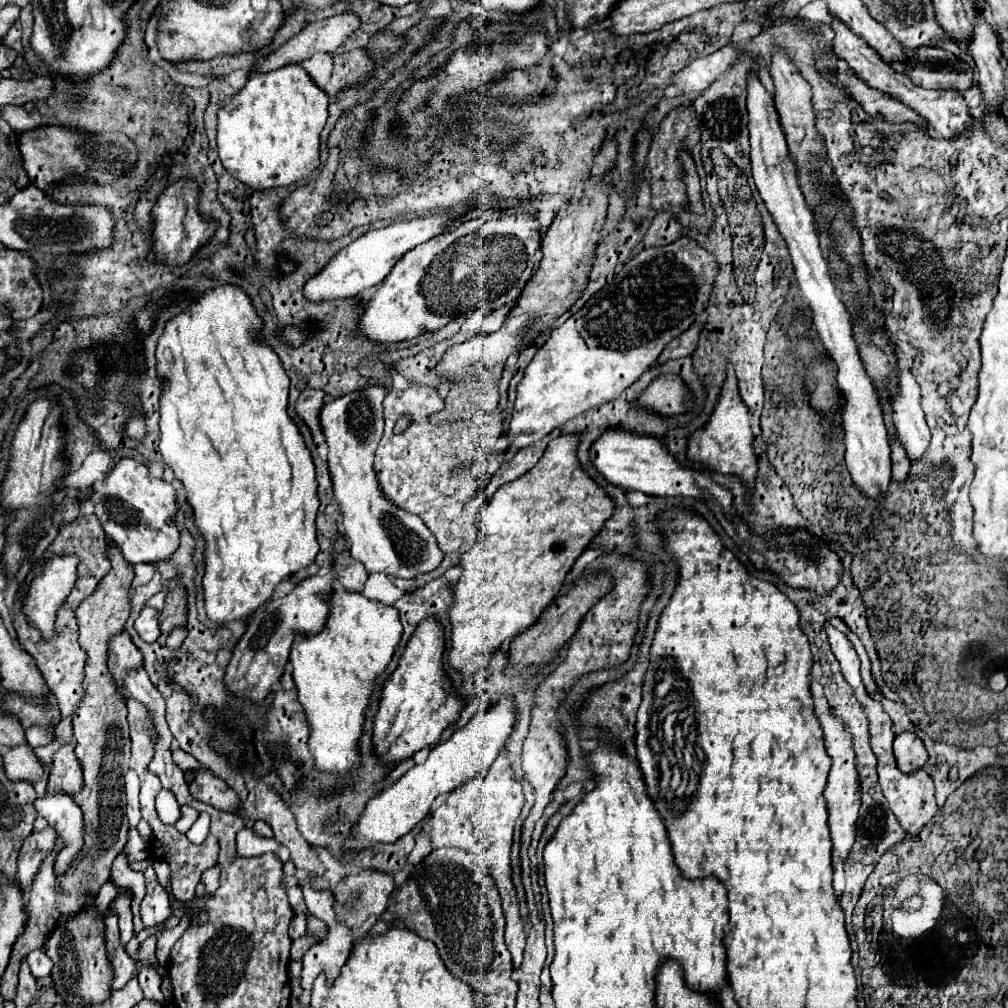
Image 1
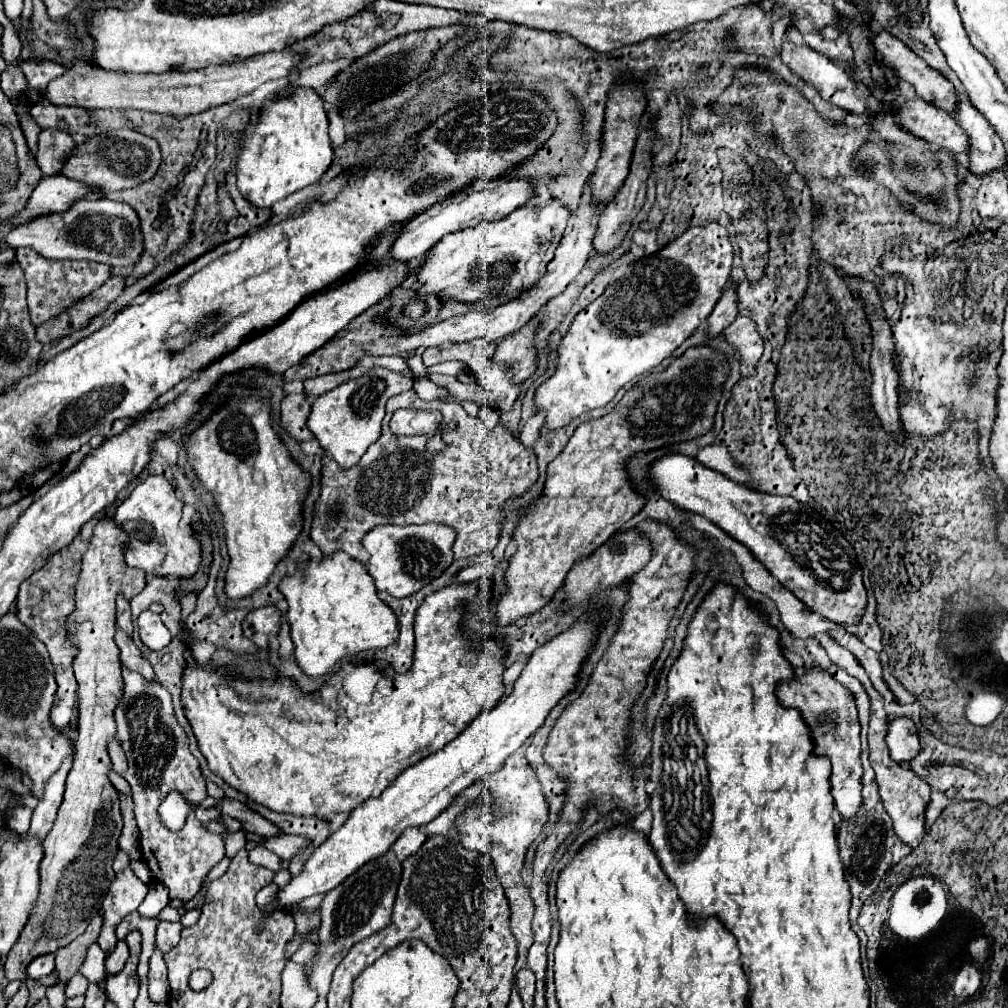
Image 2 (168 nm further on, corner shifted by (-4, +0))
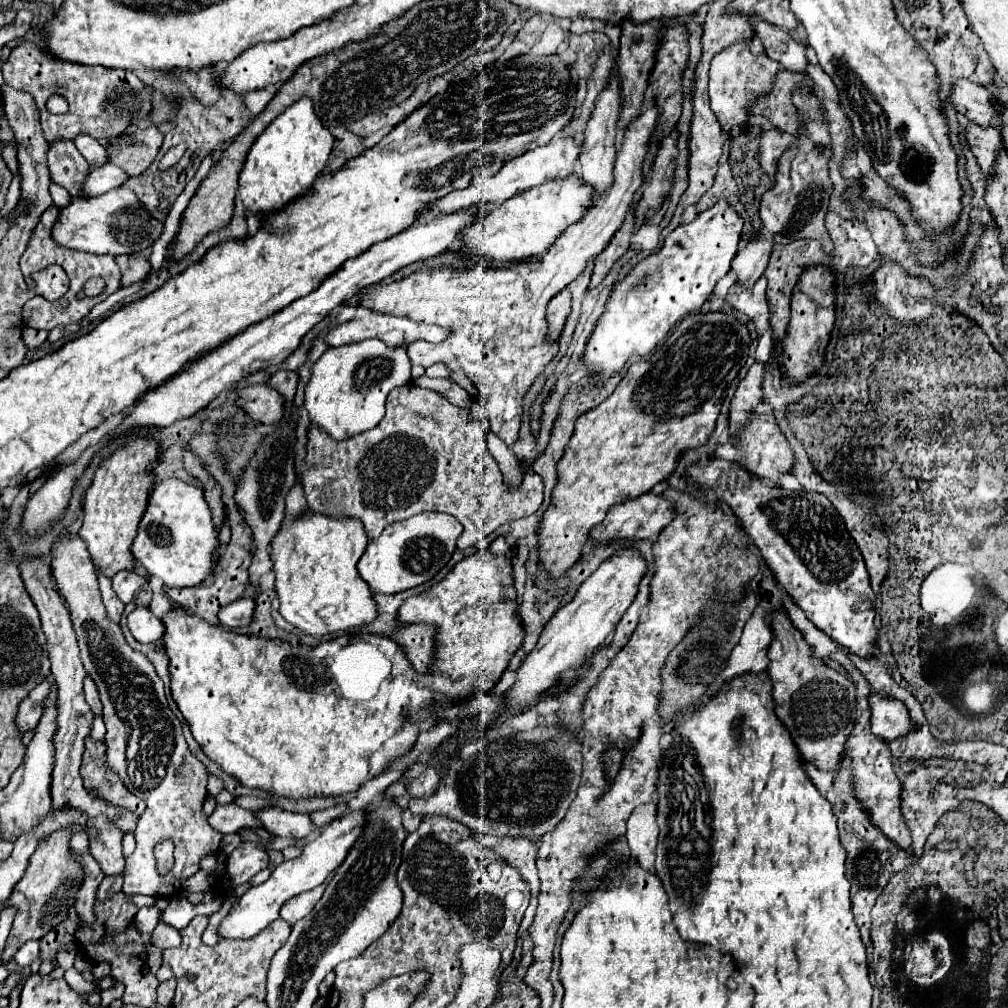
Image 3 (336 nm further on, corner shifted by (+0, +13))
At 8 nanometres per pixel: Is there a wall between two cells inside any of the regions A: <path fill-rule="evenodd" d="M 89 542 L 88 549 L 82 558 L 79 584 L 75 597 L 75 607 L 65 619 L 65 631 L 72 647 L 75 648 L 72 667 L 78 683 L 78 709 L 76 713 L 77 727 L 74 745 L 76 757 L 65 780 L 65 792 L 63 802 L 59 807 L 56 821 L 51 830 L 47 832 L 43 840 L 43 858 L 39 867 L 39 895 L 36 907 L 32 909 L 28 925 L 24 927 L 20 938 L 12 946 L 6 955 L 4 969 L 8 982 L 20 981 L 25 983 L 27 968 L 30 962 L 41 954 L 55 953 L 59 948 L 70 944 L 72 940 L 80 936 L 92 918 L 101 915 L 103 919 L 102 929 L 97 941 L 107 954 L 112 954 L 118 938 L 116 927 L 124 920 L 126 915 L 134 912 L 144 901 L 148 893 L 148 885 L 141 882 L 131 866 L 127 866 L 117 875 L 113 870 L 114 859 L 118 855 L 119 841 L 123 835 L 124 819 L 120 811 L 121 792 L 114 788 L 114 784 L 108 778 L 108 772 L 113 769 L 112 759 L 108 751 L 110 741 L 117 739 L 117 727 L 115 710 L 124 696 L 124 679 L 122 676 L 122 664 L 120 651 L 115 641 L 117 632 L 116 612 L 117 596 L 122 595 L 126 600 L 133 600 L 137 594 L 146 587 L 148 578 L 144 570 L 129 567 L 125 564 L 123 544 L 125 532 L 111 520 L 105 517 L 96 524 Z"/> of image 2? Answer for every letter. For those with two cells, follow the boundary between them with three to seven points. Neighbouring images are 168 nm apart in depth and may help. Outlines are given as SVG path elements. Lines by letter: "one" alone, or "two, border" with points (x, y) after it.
A: two, border (116, 874), (102, 895), (98, 910), (99, 914)

